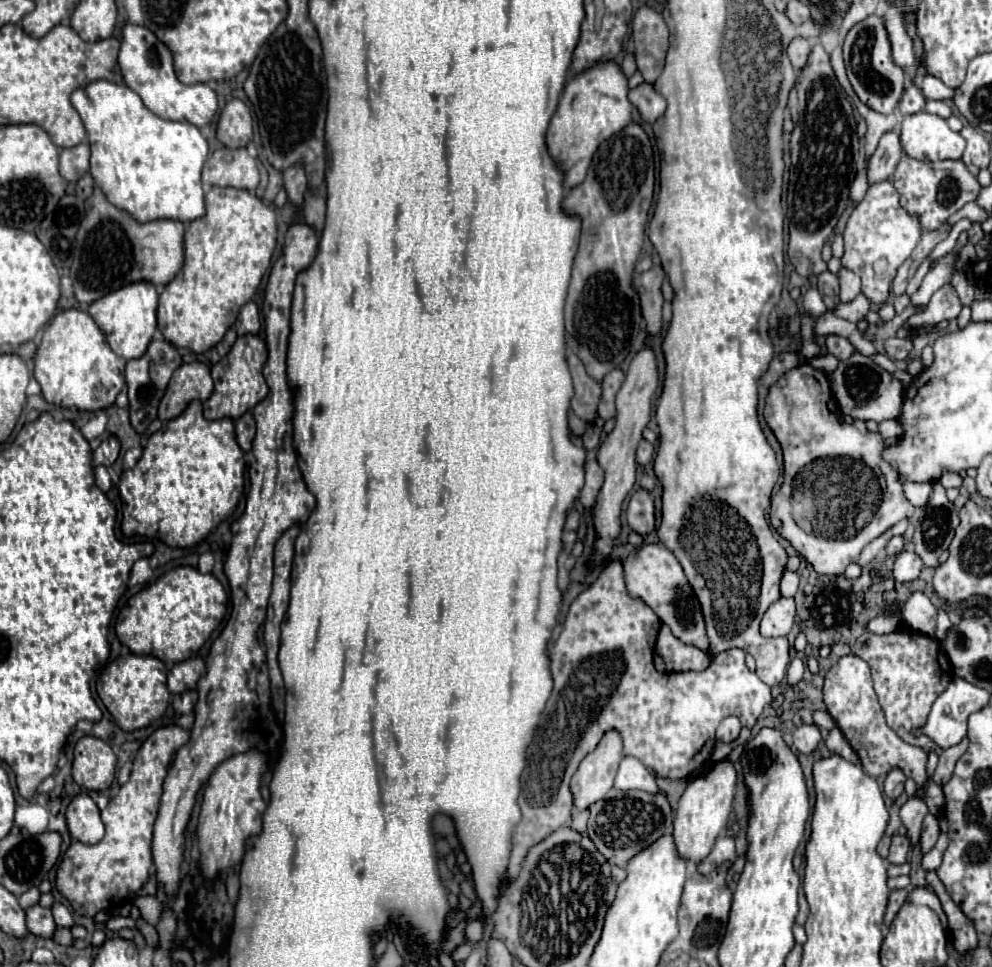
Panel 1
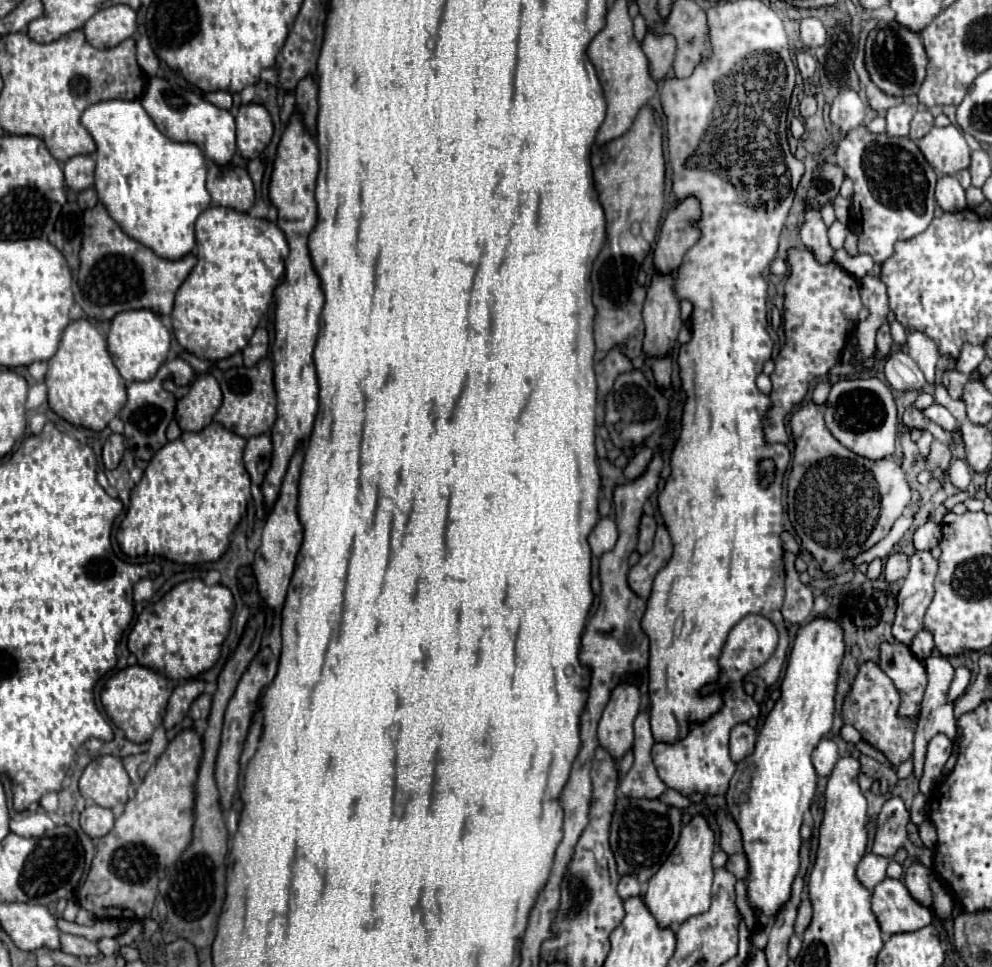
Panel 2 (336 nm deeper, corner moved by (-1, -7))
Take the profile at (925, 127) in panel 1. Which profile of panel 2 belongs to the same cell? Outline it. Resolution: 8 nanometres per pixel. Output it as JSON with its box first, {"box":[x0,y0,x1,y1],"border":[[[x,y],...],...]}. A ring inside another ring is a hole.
{"box":[917,126,971,176],"border":[[[955,126],[931,128],[921,140],[917,140],[917,146],[939,176],[955,176],[959,170],[969,166],[971,150],[963,132]]]}

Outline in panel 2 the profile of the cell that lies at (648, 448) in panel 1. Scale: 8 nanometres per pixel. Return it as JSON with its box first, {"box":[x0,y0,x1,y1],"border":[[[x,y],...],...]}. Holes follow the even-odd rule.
{"box":[623,448,653,480],"border":[[[641,448],[639,454],[637,454],[637,456],[627,464],[627,468],[623,470],[625,478],[627,478],[627,480],[635,480],[635,478],[639,478],[639,476],[647,470],[651,458],[653,458],[653,450],[651,450],[651,448]]]}

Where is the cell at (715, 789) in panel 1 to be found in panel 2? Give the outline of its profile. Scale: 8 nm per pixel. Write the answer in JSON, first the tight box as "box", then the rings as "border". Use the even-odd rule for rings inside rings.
{"box":[645,814,715,926],"border":[[[695,814],[687,826],[683,826],[679,842],[675,844],[671,856],[663,862],[659,872],[649,880],[645,892],[645,904],[651,914],[663,926],[679,926],[683,920],[707,912],[711,904],[711,884],[713,884],[713,866],[711,856],[715,848],[715,832],[711,830],[703,814]]]}

